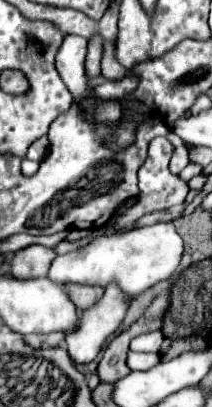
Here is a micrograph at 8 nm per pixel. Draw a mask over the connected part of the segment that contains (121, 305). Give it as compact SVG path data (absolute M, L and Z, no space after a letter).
M111 283L101 301L81 315L79 329L67 335L67 351L75 363L89 363L97 357L105 339L123 321L129 301L131 299Z

